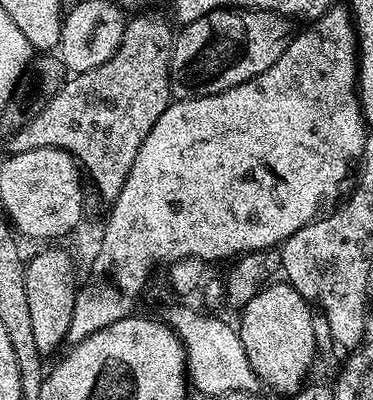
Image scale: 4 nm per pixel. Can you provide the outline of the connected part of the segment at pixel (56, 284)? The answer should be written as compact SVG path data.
M44 246L39 249L24 265L24 281L26 282L26 302L30 306L30 326L34 329L34 342L38 345L38 350L41 354L49 354L48 352L56 352L60 348L60 343L63 345L68 338L68 331L70 330L70 318L74 314L74 302L76 301L76 290L78 287L78 276L76 280L75 272L78 270L77 265L74 263L72 254L67 247L52 248L56 246Z

